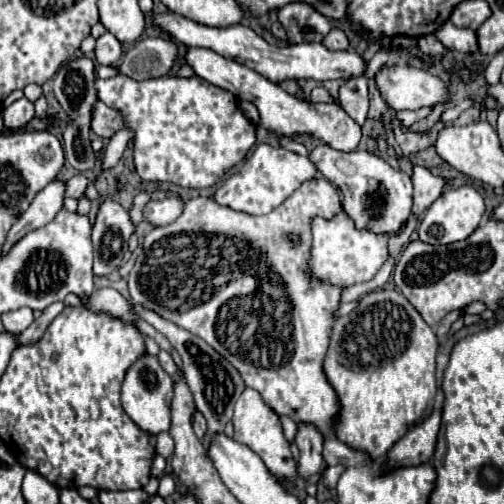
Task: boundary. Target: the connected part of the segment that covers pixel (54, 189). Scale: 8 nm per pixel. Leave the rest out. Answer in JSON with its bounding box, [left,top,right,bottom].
[3,179,67,253]

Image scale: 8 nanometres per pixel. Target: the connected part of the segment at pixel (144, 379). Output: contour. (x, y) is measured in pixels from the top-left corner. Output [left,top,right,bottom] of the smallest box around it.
[121,355,173,435]

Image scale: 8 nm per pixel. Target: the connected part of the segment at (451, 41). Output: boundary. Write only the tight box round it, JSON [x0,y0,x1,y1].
[435,21,477,53]

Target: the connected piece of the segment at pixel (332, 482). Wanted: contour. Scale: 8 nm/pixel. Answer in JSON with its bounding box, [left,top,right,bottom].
[323,465,343,487]

